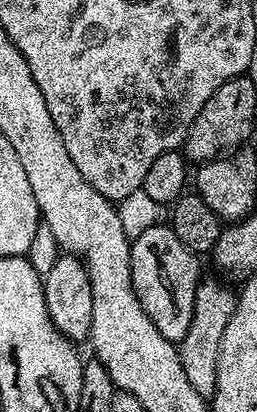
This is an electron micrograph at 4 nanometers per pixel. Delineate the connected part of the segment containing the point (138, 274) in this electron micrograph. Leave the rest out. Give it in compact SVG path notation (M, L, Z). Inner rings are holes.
M167 224L141 232L141 236L134 238L131 243L131 283L137 300L141 300L141 306L145 308L149 320L157 324L157 332L161 332L165 340L176 344L185 340L185 332L189 332L189 322L193 320L193 304L201 277L199 262L197 255L189 248L185 248L181 240L177 240L177 232L173 232Z

